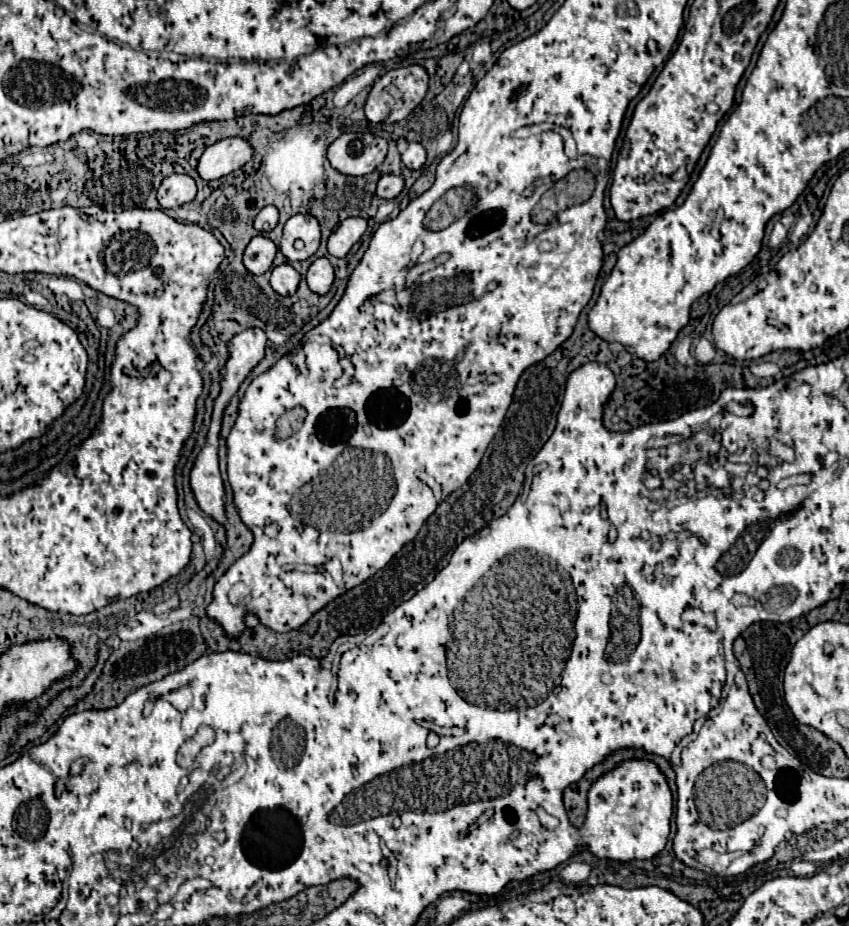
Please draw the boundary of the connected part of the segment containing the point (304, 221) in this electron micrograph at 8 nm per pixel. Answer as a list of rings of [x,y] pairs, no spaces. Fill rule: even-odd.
[[[310,213],[292,215],[286,221],[284,233],[282,233],[282,241],[280,241],[280,251],[288,257],[288,261],[304,261],[304,259],[312,257],[316,253],[318,245],[320,245],[320,225]],[[294,239],[302,239],[304,241],[304,249],[302,251],[296,251],[292,247]]]

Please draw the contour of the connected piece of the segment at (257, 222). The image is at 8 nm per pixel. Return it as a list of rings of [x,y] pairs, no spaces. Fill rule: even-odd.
[[[266,205],[264,209],[260,209],[260,213],[254,219],[254,229],[260,233],[268,233],[276,227],[278,223],[278,209],[274,205]]]

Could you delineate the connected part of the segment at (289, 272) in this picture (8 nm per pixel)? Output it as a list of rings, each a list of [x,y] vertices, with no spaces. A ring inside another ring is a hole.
[[[284,263],[284,265],[278,265],[272,269],[272,277],[270,277],[270,285],[276,293],[280,295],[294,295],[296,289],[298,289],[298,283],[300,283],[300,273]]]

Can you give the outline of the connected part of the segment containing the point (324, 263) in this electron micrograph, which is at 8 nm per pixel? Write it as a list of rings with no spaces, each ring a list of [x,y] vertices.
[[[320,257],[320,259],[314,259],[312,265],[308,267],[308,273],[306,273],[306,281],[308,281],[308,287],[318,293],[318,295],[324,295],[330,291],[332,283],[334,283],[334,269],[330,265],[330,261],[326,257]]]

